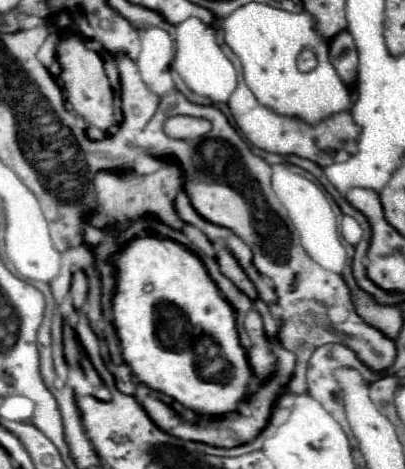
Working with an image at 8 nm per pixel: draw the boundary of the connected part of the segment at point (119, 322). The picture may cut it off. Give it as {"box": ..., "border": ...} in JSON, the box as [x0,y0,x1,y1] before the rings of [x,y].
{"box":[112,236,252,418],"border":[[[140,236],[134,238],[116,258],[116,294],[112,300],[114,326],[120,338],[122,356],[136,378],[158,390],[198,416],[216,418],[216,414],[232,414],[244,402],[252,378],[246,350],[238,340],[236,318],[232,306],[220,296],[216,284],[208,276],[200,258],[168,238]]]}

